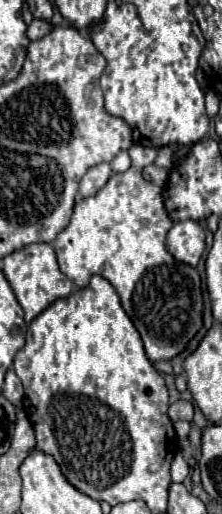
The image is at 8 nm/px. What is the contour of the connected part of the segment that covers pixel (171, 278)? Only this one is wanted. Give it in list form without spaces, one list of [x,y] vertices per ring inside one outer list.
[[[133,145],[129,149],[129,157],[133,161],[129,171],[111,175],[109,183],[95,197],[87,197],[87,199],[75,203],[71,223],[67,225],[67,229],[63,229],[57,235],[53,245],[55,245],[55,253],[57,253],[61,271],[79,289],[85,289],[89,285],[91,275],[101,275],[115,287],[115,291],[121,297],[121,305],[125,303],[123,305],[125,313],[129,315],[129,319],[133,321],[133,325],[137,327],[137,331],[143,339],[145,353],[151,363],[171,361],[173,357],[177,357],[179,353],[183,353],[187,349],[189,341],[203,327],[201,277],[199,277],[197,269],[175,261],[173,255],[169,255],[169,251],[165,249],[165,237],[173,223],[163,207],[161,191],[157,191],[157,187],[153,183],[145,181],[141,175],[141,169],[145,165],[153,163],[153,159],[157,157],[157,149]]]

